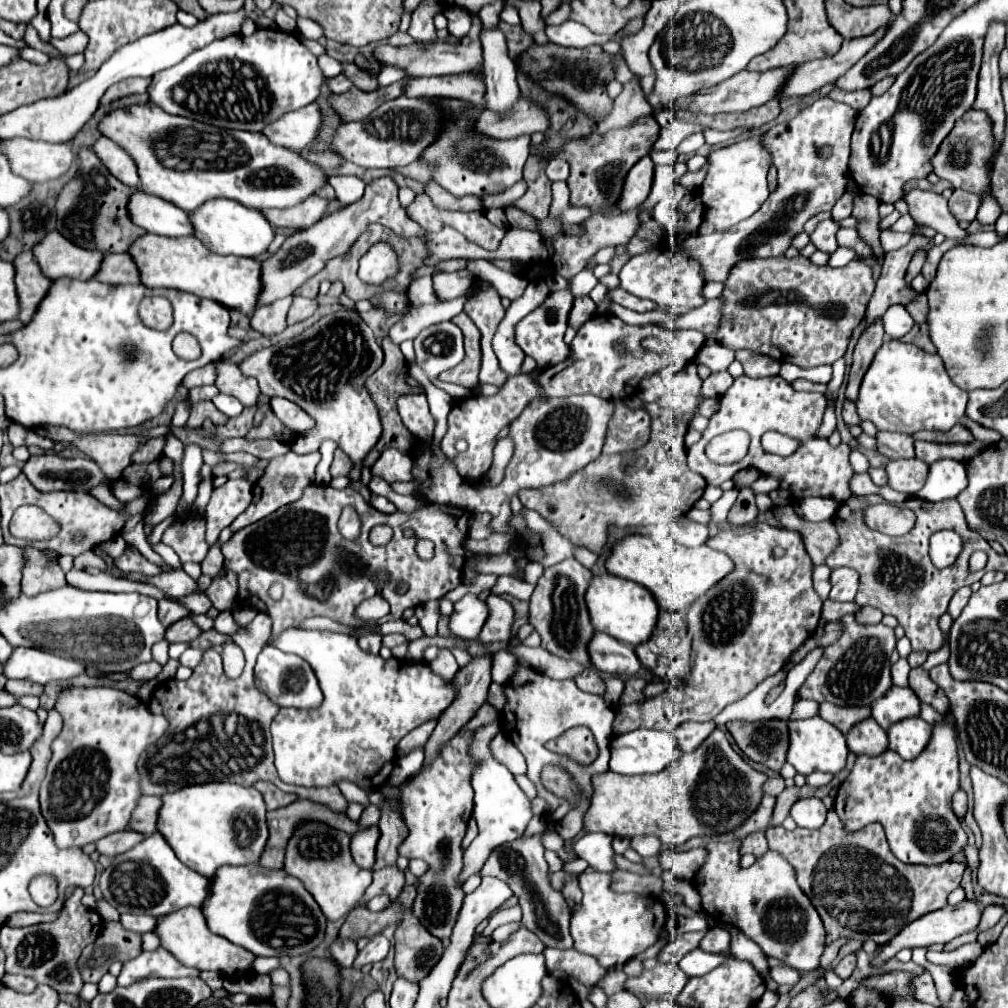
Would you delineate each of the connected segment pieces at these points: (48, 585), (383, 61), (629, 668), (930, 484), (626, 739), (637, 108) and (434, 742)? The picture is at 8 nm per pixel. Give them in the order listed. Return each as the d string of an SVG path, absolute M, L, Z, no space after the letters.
M24 547L24 555L26 555L22 571L24 595L38 595L42 591L50 591L66 583L64 571L56 559L50 559L44 551L34 547Z
M470 13L472 17L472 27L468 31L470 45L466 47L450 47L444 43L432 43L430 47L418 47L418 45L408 45L408 47L392 47L392 45L378 45L374 49L374 59L380 65L392 65L392 67L402 67L406 75L412 77L430 77L430 75L454 75L454 73L464 73L464 71L482 71L482 47L478 41L482 21L478 13Z
M594 633L594 639L590 641L590 661L596 671L616 675L634 675L642 667L632 645L620 643L604 633Z
M942 459L928 467L928 479L916 495L928 501L954 499L958 491L966 489L966 485L968 479L964 465L953 459Z
M636 729L610 743L610 769L616 773L658 773L678 759L680 749L668 731Z
M634 75L630 83L622 85L622 93L614 99L614 107L610 115L598 125L598 133L606 133L614 127L626 127L632 121L636 121L642 115L650 115L652 107L648 105L642 87L640 87L640 77Z
M486 655L486 657L474 657L466 667L458 669L454 681L456 681L456 687L458 687L458 697L456 697L454 703L438 717L436 729L434 729L434 733L430 735L430 739L426 741L426 745L424 745L424 751L426 751L426 761L424 761L424 763L430 763L430 761L436 757L438 749L440 749L454 733L458 733L458 729L462 729L462 727L474 717L474 713L480 709L480 705L486 701L488 687L490 687L490 681L492 681L492 679L490 679L490 655Z

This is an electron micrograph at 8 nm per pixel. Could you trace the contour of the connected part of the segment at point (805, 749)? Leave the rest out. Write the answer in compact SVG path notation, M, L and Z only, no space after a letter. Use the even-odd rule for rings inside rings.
M810 717L810 719L790 719L790 747L786 753L786 761L794 765L794 769L802 775L810 775L812 771L826 771L826 773L838 773L846 765L846 739L844 735L830 723L826 723L822 717Z

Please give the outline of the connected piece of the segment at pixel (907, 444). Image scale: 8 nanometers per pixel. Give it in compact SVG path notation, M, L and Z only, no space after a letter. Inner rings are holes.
M876 433L876 451L888 459L912 459L914 457L914 439L904 433Z

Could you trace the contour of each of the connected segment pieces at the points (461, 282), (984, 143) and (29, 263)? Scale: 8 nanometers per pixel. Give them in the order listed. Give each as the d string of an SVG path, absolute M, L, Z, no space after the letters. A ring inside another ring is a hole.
M466 269L454 271L454 273L438 273L434 275L434 295L442 301L456 299L458 295L464 295L474 283L474 275Z
M970 109L962 119L956 121L956 127L950 131L950 135L940 145L938 153L932 159L934 173L940 179L950 181L956 189L966 189L972 193L982 193L988 189L990 177L986 163L994 153L994 137L992 137L992 123L990 117L984 111Z
M22 251L22 255L18 255L18 259L14 259L14 269L18 269L18 277L16 277L18 303L20 303L18 321L28 323L32 319L34 311L38 309L38 303L48 293L52 281L42 275L32 251Z

